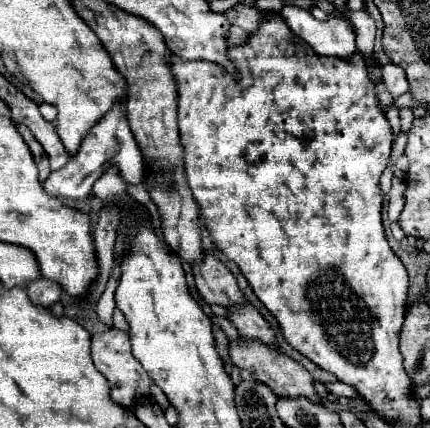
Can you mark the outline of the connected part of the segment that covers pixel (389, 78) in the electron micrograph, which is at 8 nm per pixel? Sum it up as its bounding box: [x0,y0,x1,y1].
[382,64,410,100]

